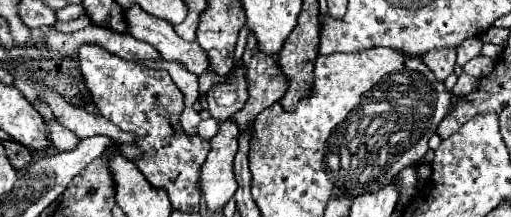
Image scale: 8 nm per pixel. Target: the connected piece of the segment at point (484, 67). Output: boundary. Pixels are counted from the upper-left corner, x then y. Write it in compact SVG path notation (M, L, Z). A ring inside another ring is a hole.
M477 56L477 58L469 60L469 62L463 66L463 70L465 70L467 74L473 74L475 78L483 78L483 76L491 74L493 68L495 68L495 60L493 60L493 58L487 58L487 56Z

